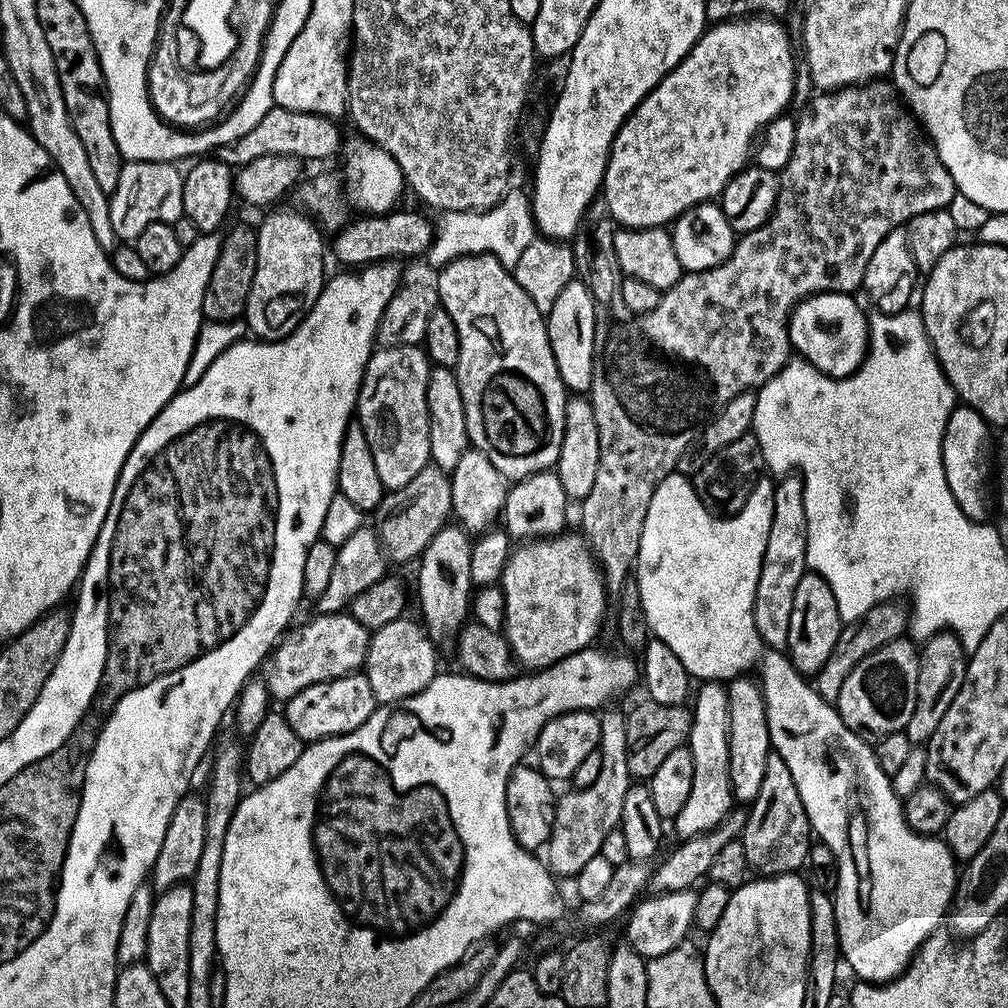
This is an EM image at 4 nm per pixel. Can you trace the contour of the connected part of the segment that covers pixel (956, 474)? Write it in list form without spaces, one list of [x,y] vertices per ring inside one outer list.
[[[957,406],[952,409],[942,438],[942,462],[950,494],[954,494],[954,502],[958,502],[962,514],[977,522],[989,519],[988,475],[994,472],[994,436],[988,432],[991,432],[989,424],[974,409]]]

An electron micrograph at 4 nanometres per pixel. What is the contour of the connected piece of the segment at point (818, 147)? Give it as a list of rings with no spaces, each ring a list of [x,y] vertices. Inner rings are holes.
[[[879,79],[866,84],[851,84],[849,88],[824,90],[816,95],[820,96],[814,97],[805,106],[804,113],[796,116],[794,154],[790,158],[790,162],[786,162],[786,166],[778,174],[780,193],[776,196],[776,205],[768,221],[762,226],[758,226],[758,230],[743,233],[737,239],[736,245],[732,247],[732,253],[730,258],[726,258],[726,262],[722,262],[710,270],[681,275],[679,282],[661,295],[658,307],[650,314],[635,316],[626,306],[626,302],[622,302],[622,290],[620,289],[622,273],[612,245],[614,221],[609,216],[608,208],[603,202],[593,202],[588,207],[588,215],[585,216],[580,231],[574,237],[571,250],[576,259],[576,276],[586,286],[596,307],[594,378],[590,399],[594,410],[594,422],[598,422],[598,446],[600,447],[598,475],[594,478],[594,486],[591,488],[590,494],[586,494],[586,498],[579,501],[578,504],[581,528],[579,531],[588,541],[588,547],[592,549],[596,563],[604,573],[604,586],[609,593],[619,594],[623,584],[633,575],[638,558],[638,546],[642,542],[642,526],[646,526],[646,510],[650,510],[650,498],[654,498],[654,490],[658,490],[658,486],[667,476],[676,472],[678,458],[682,458],[684,451],[697,443],[702,431],[701,421],[680,420],[679,412],[688,412],[695,404],[702,403],[707,392],[709,392],[708,404],[712,410],[716,410],[738,394],[763,389],[767,380],[777,376],[793,355],[794,349],[788,333],[788,320],[800,301],[805,300],[807,296],[817,296],[820,292],[855,293],[857,291],[855,288],[859,289],[863,285],[866,266],[870,266],[870,258],[874,254],[874,250],[878,250],[878,245],[882,243],[882,238],[886,238],[886,234],[890,234],[895,228],[907,225],[908,221],[914,219],[918,214],[948,208],[951,200],[957,199],[956,183],[954,178],[950,178],[950,170],[946,170],[942,158],[936,152],[931,140],[928,139],[923,127],[906,107],[900,93],[891,83]]]

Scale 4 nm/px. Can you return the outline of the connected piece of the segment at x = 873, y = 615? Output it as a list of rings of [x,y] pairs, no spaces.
[[[889,602],[866,610],[862,618],[847,621],[838,634],[838,642],[834,642],[834,650],[830,650],[830,658],[826,658],[822,670],[814,677],[814,687],[818,695],[824,700],[835,702],[838,694],[842,694],[842,685],[846,678],[850,678],[850,670],[854,670],[854,666],[862,662],[862,658],[874,654],[874,650],[878,650],[883,644],[889,644],[891,640],[901,639],[909,631],[909,615],[909,609],[905,605],[903,608],[900,602]]]

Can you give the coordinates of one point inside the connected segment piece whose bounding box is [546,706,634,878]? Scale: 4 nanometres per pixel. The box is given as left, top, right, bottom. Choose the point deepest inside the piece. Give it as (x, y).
(583, 817)

